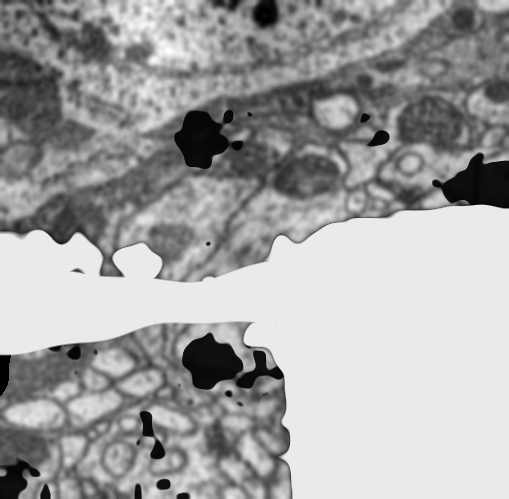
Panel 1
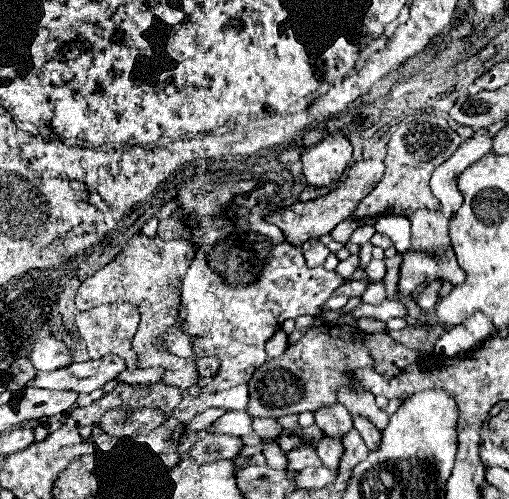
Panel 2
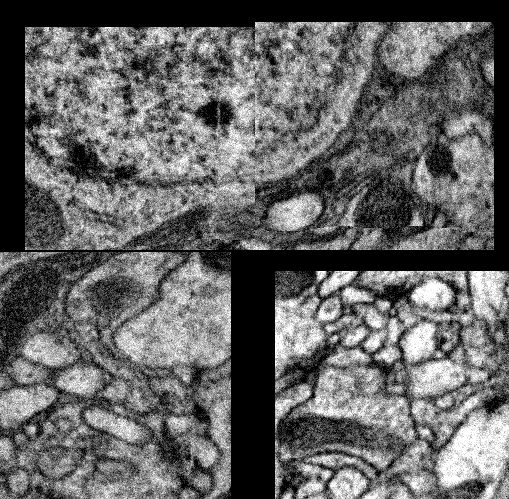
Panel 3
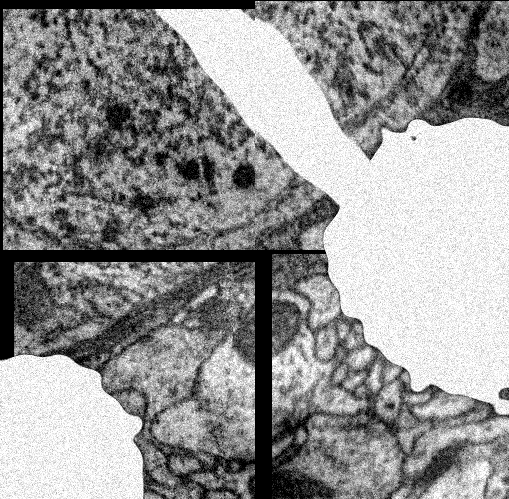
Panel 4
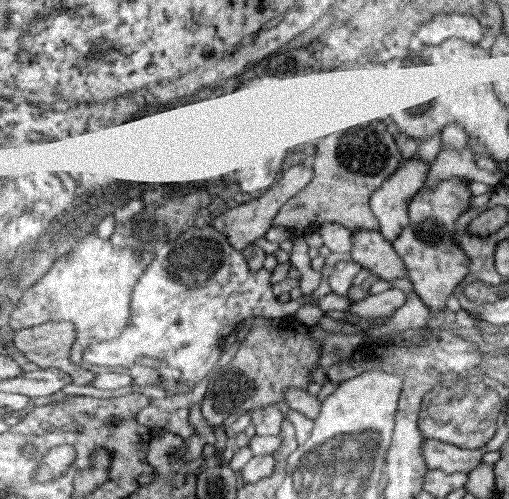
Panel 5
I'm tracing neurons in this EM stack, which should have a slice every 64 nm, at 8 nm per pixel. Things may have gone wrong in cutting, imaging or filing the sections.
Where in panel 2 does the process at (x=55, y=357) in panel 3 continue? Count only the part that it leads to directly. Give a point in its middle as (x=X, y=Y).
(x=47, y=354)

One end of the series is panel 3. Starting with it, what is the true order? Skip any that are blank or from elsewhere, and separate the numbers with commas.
3, 1, 4, 5, 2

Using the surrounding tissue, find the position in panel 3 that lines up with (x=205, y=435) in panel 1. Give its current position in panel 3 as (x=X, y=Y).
(x=155, y=442)

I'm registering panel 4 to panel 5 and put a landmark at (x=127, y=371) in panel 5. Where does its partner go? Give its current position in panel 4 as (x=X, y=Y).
(x=187, y=453)

